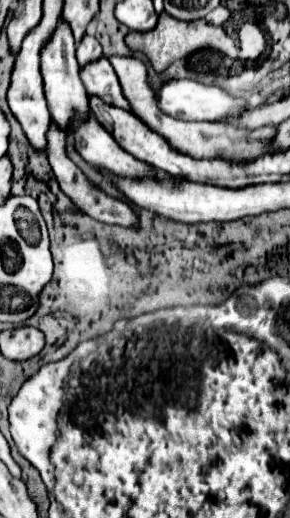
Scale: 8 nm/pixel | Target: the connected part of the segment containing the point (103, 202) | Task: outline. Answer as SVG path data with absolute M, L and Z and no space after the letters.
M50 122L50 128L48 128L48 132L46 132L46 140L48 140L48 144L46 144L46 154L48 154L50 166L52 166L52 170L54 170L54 176L56 176L58 184L60 184L60 188L64 190L64 194L70 196L72 202L74 202L78 208L82 208L86 214L90 214L92 218L96 218L96 220L100 220L100 222L106 222L106 224L120 224L120 226L134 226L134 224L136 224L136 214L130 210L128 204L124 204L124 202L120 202L120 200L116 200L116 198L110 198L110 196L106 196L102 190L98 190L88 178L84 178L84 174L80 172L80 168L68 158L68 154L66 154L66 142L68 142L68 140L66 140L64 130L58 128L58 124Z

